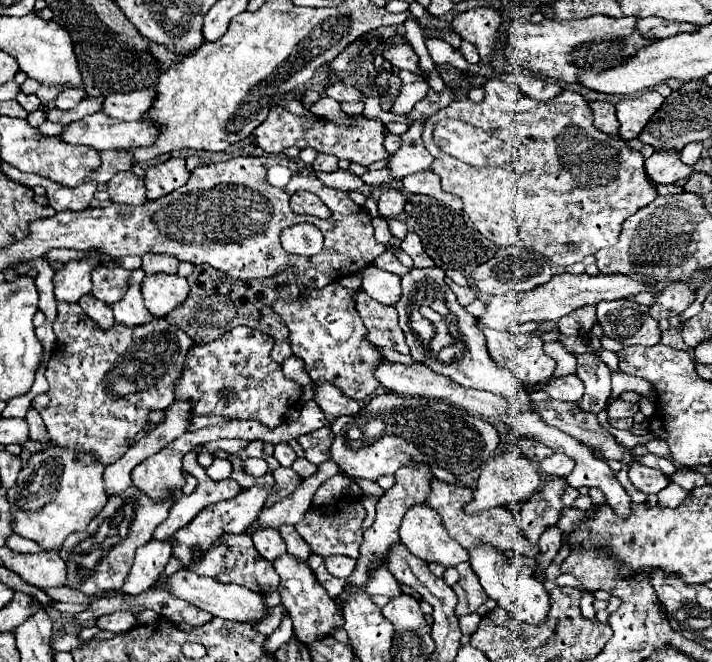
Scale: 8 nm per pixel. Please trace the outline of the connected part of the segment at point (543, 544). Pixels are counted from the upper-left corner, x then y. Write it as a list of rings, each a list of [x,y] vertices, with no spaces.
[[[553,525],[551,529],[543,531],[543,537],[539,537],[539,549],[541,549],[541,553],[535,559],[541,565],[541,569],[551,563],[551,559],[559,551],[559,547],[561,547],[561,531],[559,531],[559,527]]]

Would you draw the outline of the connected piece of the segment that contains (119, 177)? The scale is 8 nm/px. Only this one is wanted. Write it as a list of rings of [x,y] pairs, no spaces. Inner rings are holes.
[[[133,171],[117,173],[107,183],[107,193],[111,201],[115,203],[127,203],[127,205],[141,205],[147,201],[145,183],[141,177],[137,177]]]

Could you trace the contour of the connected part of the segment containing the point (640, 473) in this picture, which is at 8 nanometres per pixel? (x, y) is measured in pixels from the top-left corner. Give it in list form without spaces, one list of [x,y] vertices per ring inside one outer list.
[[[633,463],[629,467],[629,479],[631,483],[645,495],[651,495],[651,493],[659,493],[663,487],[669,485],[669,479],[657,471],[657,469],[649,469],[645,465],[639,465],[639,463]]]

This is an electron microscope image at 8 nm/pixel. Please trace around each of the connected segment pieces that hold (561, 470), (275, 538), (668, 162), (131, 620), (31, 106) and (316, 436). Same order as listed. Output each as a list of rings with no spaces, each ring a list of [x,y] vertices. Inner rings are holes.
[[[553,453],[551,457],[545,457],[543,461],[539,461],[539,469],[545,473],[545,475],[551,475],[551,477],[567,477],[571,471],[573,471],[573,461],[563,455],[563,453]]]
[[[255,529],[251,537],[255,543],[255,549],[269,561],[275,561],[285,553],[285,545],[277,529]]]
[[[673,149],[665,151],[655,151],[647,161],[645,161],[645,171],[649,179],[659,185],[659,183],[675,183],[677,179],[683,179],[693,173],[691,165],[685,165],[681,161],[681,153]]]
[[[117,611],[97,619],[97,627],[113,633],[127,633],[135,627],[135,615],[131,611]]]
[[[19,93],[17,97],[15,97],[17,101],[19,101],[19,105],[25,109],[25,111],[35,111],[37,107],[39,107],[39,99],[37,99],[37,95],[35,93]]]
[[[329,427],[317,429],[315,433],[301,435],[297,441],[304,450],[306,459],[311,463],[321,465],[323,461],[329,459],[329,447],[331,447],[331,429]]]

